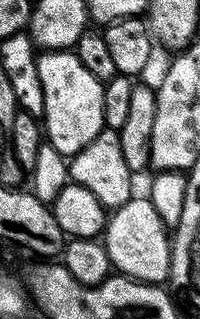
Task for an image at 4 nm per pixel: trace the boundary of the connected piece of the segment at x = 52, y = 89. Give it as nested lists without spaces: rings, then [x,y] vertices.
[[[53,50],[44,52],[36,59],[38,76],[44,93],[42,130],[47,145],[60,155],[71,156],[82,152],[94,136],[105,129],[104,124],[104,83],[99,82],[74,52]]]

